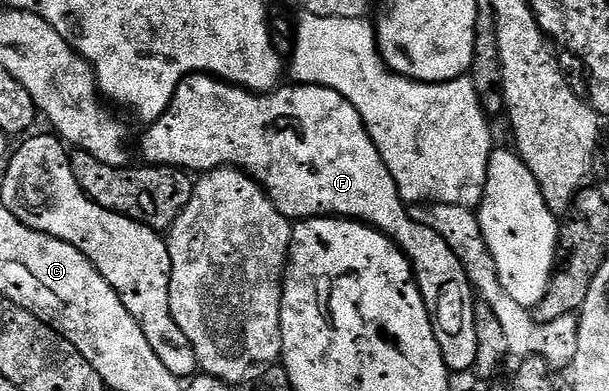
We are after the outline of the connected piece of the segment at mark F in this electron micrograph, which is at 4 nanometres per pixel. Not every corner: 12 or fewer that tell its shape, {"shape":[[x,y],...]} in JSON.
{"shape":[[207,73],[145,128],[150,165],[240,169],[293,222],[402,250],[451,372],[477,298],[413,219],[354,103]]}

